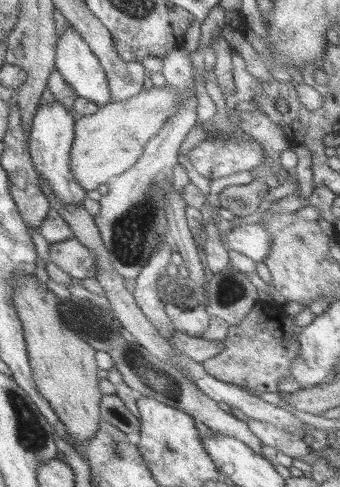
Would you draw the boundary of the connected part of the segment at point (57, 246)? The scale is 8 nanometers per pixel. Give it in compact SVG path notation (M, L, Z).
M73 237L46 247L48 261L75 281L95 278L94 255Z

